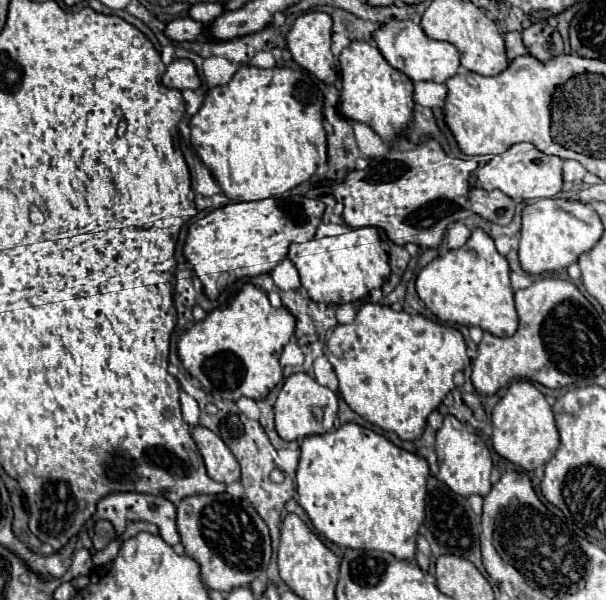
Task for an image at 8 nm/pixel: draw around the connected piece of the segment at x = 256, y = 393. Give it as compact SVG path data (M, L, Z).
M245 283L227 307L213 309L203 321L187 329L177 345L183 367L195 377L205 391L219 393L223 399L239 397L265 399L281 381L279 355L295 333L297 317L287 307L271 307L267 293Z

